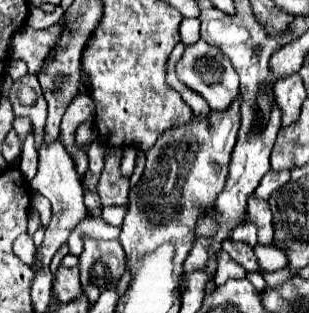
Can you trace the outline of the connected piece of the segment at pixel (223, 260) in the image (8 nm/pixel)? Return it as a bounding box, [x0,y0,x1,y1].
[213,252,245,286]

